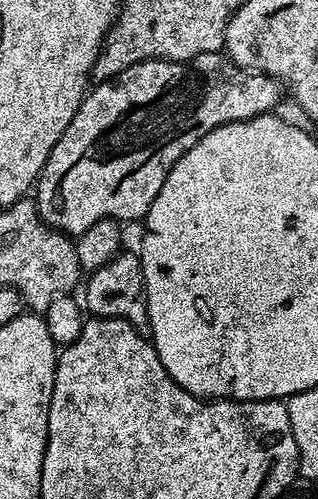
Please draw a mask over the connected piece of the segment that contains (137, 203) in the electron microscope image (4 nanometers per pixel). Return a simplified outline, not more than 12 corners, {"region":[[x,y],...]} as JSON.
{"region":[[223,52],[137,62],[83,97],[33,199],[72,238],[142,221],[279,81]]}

